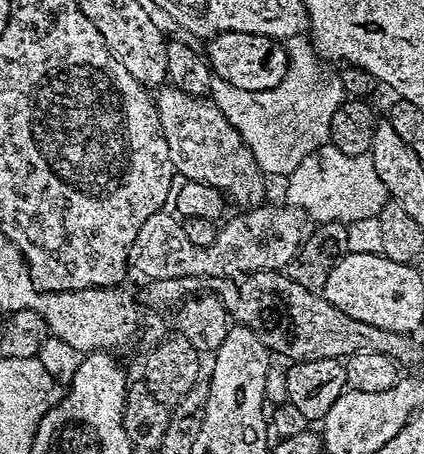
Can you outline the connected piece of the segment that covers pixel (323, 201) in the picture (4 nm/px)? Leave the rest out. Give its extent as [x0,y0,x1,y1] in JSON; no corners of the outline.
[286,143,390,223]

